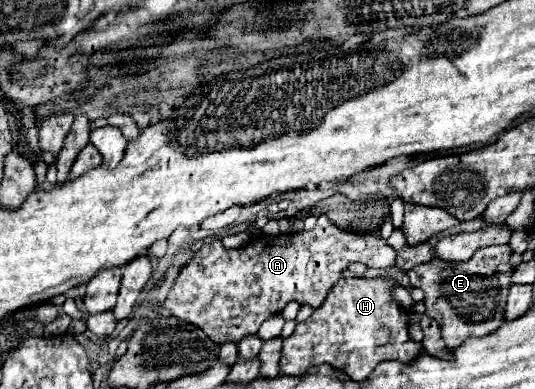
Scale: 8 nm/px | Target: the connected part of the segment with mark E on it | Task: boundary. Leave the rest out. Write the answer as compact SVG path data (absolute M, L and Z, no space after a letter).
M496 245L476 251L466 263L432 259L430 263L416 265L406 273L410 285L424 291L426 315L438 323L446 347L458 347L466 337L490 335L506 321L504 307L514 271L510 265L512 253L510 245Z

